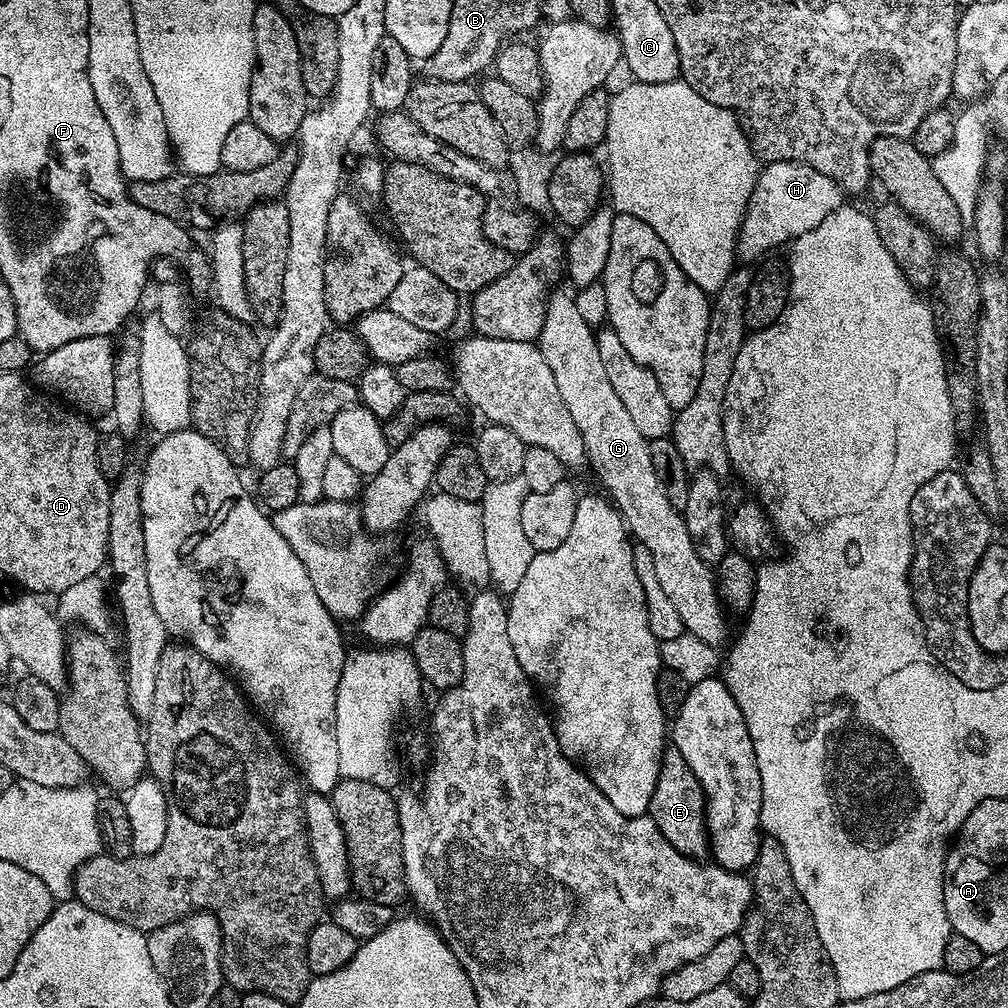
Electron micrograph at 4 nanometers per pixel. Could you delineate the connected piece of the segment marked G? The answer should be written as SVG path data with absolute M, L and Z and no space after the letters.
M560 292L548 301L548 313L542 322L542 334L538 347L546 366L554 373L554 383L558 386L558 394L562 394L562 402L566 402L566 410L570 410L570 418L574 418L574 426L582 434L582 442L586 446L587 463L592 464L600 484L605 488L607 499L616 505L620 516L636 544L646 546L650 550L650 558L654 558L654 570L658 573L658 582L662 591L670 598L670 602L682 617L684 630L694 638L702 638L707 644L723 645L728 636L728 616L726 605L718 591L718 580L713 569L706 561L698 558L698 550L694 550L694 542L690 538L690 530L686 530L684 513L681 509L670 506L670 498L666 498L666 490L662 490L662 482L658 482L658 474L654 474L654 462L650 462L650 446L646 437L638 430L638 426L630 419L626 406L618 399L618 394L611 384L606 369L602 366L602 357L598 354L596 332L593 325L588 324L578 311L575 295Z

